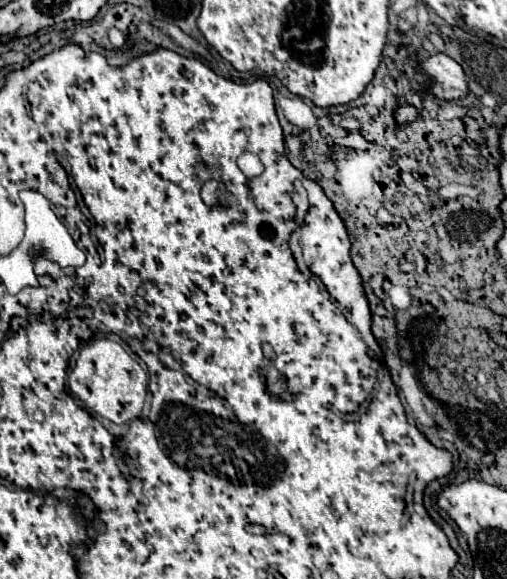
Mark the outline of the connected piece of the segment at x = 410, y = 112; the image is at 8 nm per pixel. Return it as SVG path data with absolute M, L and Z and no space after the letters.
M399 107L395 119L397 119L397 123L399 123L401 127L405 127L407 123L411 123L411 121L417 119L417 111L415 111L413 107Z

